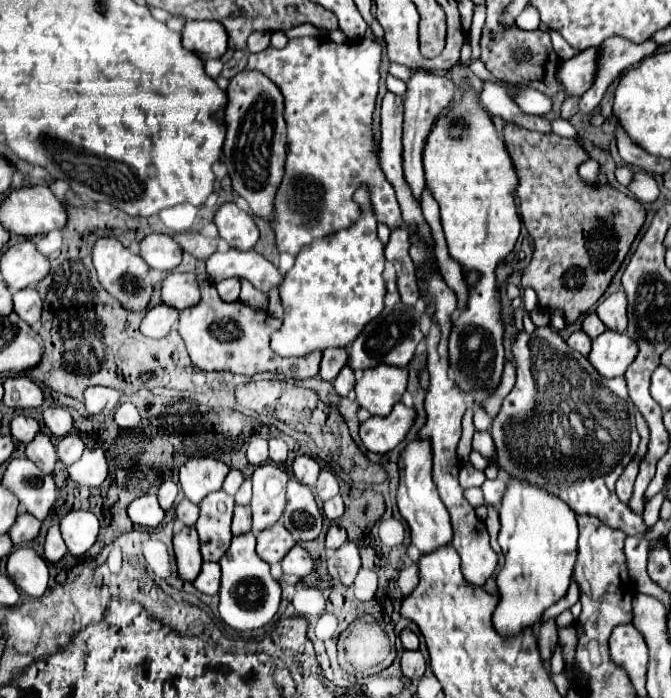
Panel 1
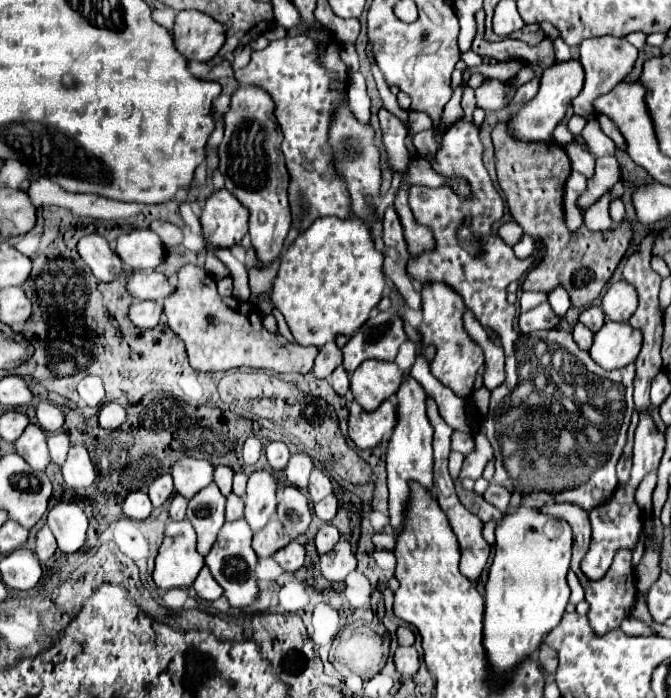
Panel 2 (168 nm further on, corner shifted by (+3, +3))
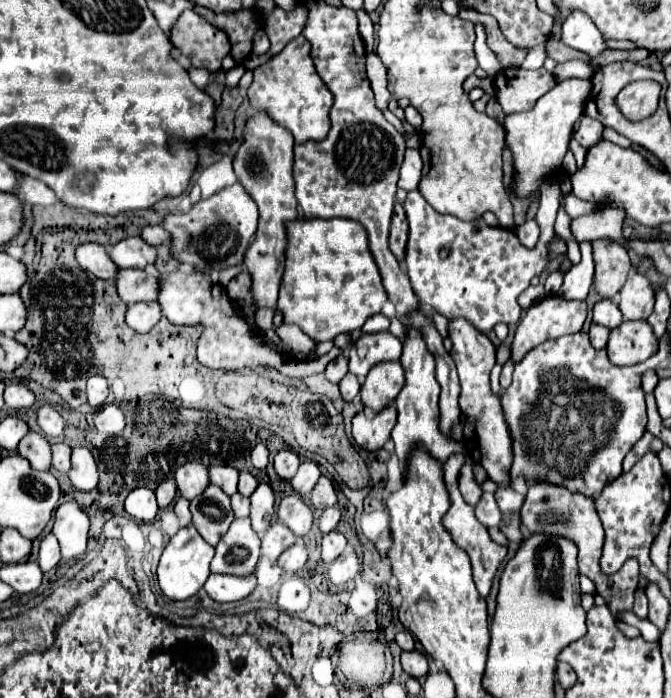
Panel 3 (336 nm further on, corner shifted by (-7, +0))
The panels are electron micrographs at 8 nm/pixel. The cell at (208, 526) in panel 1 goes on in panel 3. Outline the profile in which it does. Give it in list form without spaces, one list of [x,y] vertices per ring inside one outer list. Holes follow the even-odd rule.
[[[209,485],[199,497],[191,501],[191,513],[193,525],[211,547],[219,543],[235,519],[231,511],[231,499],[217,485]]]

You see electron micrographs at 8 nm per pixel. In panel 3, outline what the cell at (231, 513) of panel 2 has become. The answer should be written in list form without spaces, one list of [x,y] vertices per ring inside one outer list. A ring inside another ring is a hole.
[[[235,493],[231,497],[231,505],[233,505],[235,517],[249,517],[249,497],[243,497],[243,495]]]

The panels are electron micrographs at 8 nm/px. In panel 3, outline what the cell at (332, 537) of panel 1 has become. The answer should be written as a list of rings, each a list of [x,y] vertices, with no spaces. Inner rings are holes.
[[[331,531],[327,535],[323,535],[323,543],[321,543],[321,557],[325,563],[335,561],[347,547],[347,539],[345,535],[341,535],[339,531]]]

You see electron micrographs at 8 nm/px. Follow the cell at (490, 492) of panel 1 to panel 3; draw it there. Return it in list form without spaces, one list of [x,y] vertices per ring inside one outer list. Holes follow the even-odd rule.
[[[503,487],[503,489],[497,489],[495,499],[497,499],[501,513],[505,513],[505,511],[519,511],[525,497],[519,495],[517,491],[513,491],[511,487]]]

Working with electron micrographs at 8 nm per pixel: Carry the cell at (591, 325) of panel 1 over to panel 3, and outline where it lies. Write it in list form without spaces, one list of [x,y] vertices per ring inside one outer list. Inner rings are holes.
[[[601,299],[593,307],[593,323],[603,325],[607,329],[615,329],[621,323],[621,311],[619,311],[617,303],[611,299]]]

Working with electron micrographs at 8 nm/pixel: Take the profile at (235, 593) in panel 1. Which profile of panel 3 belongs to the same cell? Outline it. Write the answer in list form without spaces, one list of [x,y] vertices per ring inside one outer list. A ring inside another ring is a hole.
[[[235,519],[215,547],[211,573],[253,575],[259,559],[261,539],[251,527],[251,519]]]

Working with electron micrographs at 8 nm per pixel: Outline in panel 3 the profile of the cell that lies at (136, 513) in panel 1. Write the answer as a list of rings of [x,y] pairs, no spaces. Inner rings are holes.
[[[137,487],[129,493],[129,497],[125,499],[125,511],[135,517],[135,519],[141,519],[141,521],[153,521],[157,511],[159,511],[159,505],[157,505],[157,499],[155,499],[155,493],[147,487]]]

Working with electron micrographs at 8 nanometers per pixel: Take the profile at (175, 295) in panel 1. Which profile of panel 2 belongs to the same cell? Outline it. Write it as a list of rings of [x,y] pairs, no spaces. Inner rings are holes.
[[[155,270],[149,272],[131,272],[127,278],[127,292],[135,300],[163,300],[173,292],[173,284],[165,274],[159,274]]]

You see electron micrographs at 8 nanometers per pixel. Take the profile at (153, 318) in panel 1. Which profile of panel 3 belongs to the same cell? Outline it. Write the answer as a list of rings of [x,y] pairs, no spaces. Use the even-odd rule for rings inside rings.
[[[157,301],[153,303],[133,303],[127,309],[127,325],[137,333],[151,331],[161,319],[161,307]]]

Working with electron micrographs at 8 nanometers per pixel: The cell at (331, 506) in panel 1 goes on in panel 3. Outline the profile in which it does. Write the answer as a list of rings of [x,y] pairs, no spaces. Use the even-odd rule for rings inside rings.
[[[327,507],[327,509],[323,511],[321,519],[319,519],[319,529],[321,529],[323,533],[329,533],[329,531],[333,531],[333,529],[337,527],[339,519],[341,519],[339,507]]]

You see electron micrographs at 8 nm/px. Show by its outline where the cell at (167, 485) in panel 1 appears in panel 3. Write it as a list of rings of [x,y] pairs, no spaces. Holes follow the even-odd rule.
[[[167,479],[167,481],[161,481],[159,487],[157,487],[157,501],[159,501],[159,507],[169,507],[177,495],[179,495],[179,489],[177,489],[177,483],[175,479]]]

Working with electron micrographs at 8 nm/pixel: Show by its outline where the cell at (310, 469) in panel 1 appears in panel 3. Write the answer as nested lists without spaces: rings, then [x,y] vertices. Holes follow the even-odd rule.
[[[305,459],[305,461],[301,461],[301,465],[299,465],[297,475],[291,479],[291,485],[293,485],[293,489],[295,489],[301,497],[307,497],[307,495],[313,491],[313,487],[315,487],[315,483],[317,483],[319,477],[321,477],[319,465],[313,463],[313,461],[309,461],[309,459]]]

